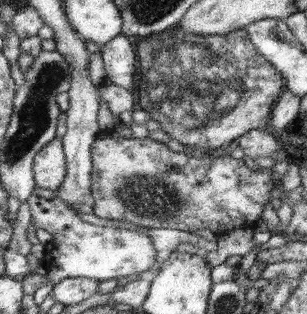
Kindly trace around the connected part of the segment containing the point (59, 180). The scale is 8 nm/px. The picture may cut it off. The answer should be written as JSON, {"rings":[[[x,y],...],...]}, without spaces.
{"rings":[[[55,138],[34,156],[34,181],[42,189],[55,191],[62,185],[66,173],[67,158],[63,149],[63,141]]]}

